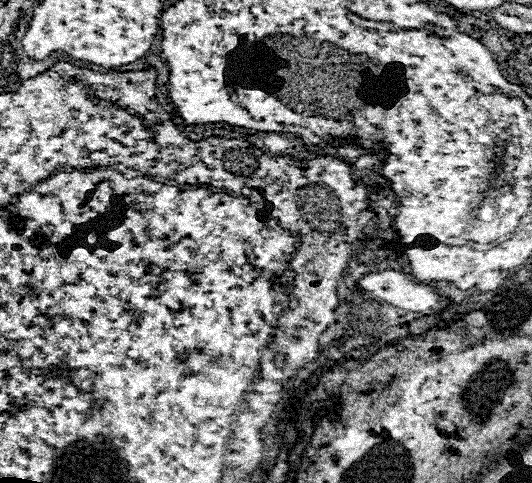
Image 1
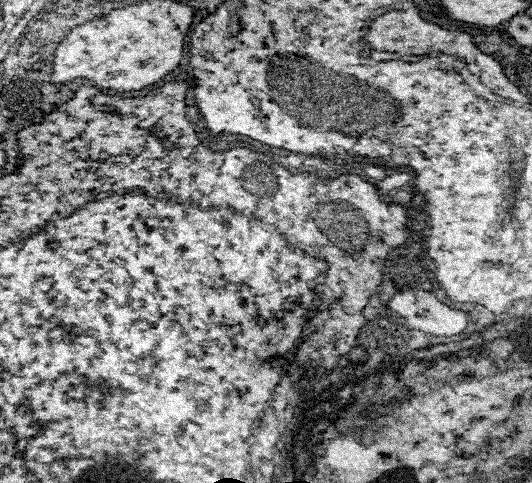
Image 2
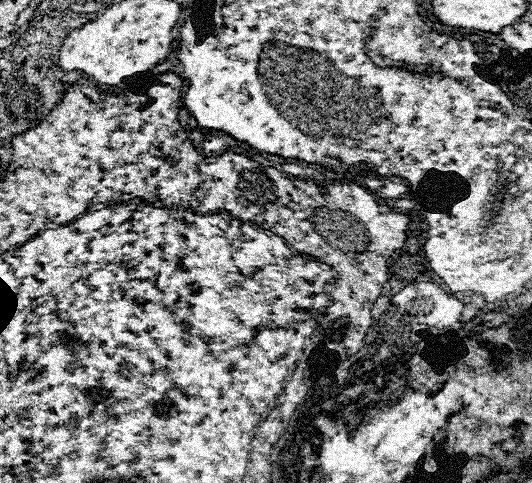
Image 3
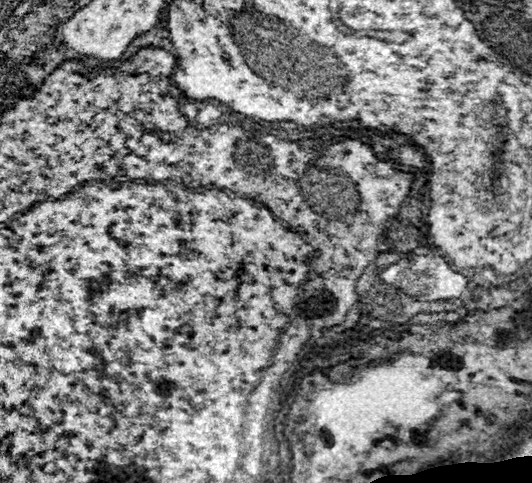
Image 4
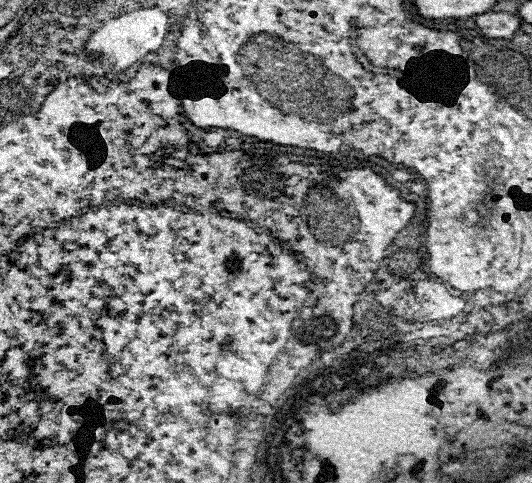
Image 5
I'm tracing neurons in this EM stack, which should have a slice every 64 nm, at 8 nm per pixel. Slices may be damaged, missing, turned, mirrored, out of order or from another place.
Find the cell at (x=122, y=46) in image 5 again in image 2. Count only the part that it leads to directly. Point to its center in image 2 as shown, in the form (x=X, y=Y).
(x=132, y=48)

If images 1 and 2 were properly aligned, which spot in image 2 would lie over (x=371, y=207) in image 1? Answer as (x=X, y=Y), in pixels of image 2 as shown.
(x=402, y=229)

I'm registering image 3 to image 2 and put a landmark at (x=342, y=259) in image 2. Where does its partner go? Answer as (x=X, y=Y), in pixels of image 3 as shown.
(x=353, y=265)

